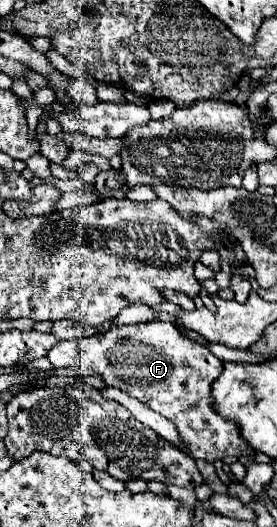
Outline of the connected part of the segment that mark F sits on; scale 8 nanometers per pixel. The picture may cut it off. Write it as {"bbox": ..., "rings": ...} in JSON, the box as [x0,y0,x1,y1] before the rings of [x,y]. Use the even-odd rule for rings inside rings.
{"bbox":[48,321,256,463],"rings":[[[150,321],[122,325],[100,335],[60,341],[48,351],[48,359],[54,367],[92,369],[100,373],[110,387],[126,391],[152,411],[170,419],[178,427],[178,433],[194,459],[214,463],[226,455],[256,455],[240,435],[238,423],[220,415],[212,405],[212,383],[222,373],[224,363],[214,357],[210,349],[178,331],[172,323]]]}

